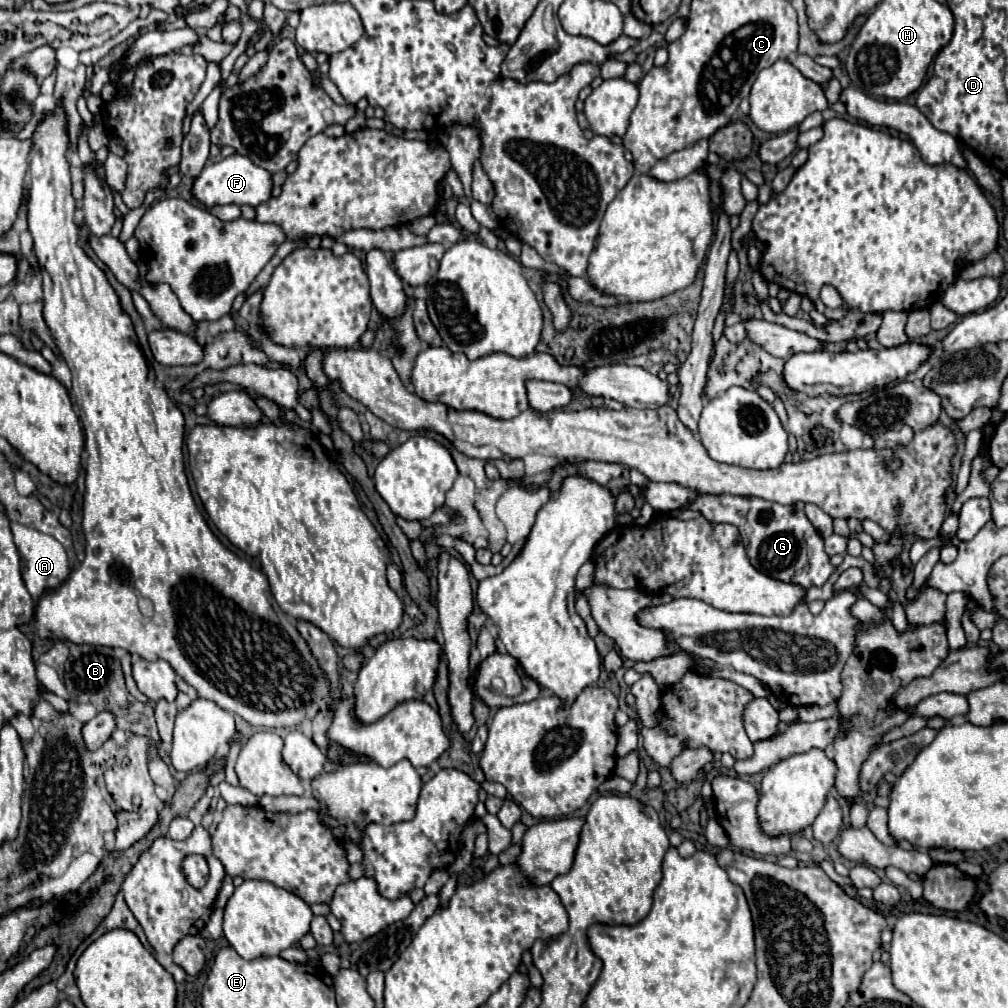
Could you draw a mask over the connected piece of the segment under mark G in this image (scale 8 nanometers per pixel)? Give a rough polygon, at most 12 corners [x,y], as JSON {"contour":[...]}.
{"contour":[[700,494],[682,510],[740,530],[750,564],[810,588],[834,572],[806,514]]}

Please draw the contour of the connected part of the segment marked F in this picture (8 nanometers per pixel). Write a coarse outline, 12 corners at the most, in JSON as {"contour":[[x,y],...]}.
{"contour":[[248,156],[206,164],[194,196],[206,206],[258,206],[272,174]]}

